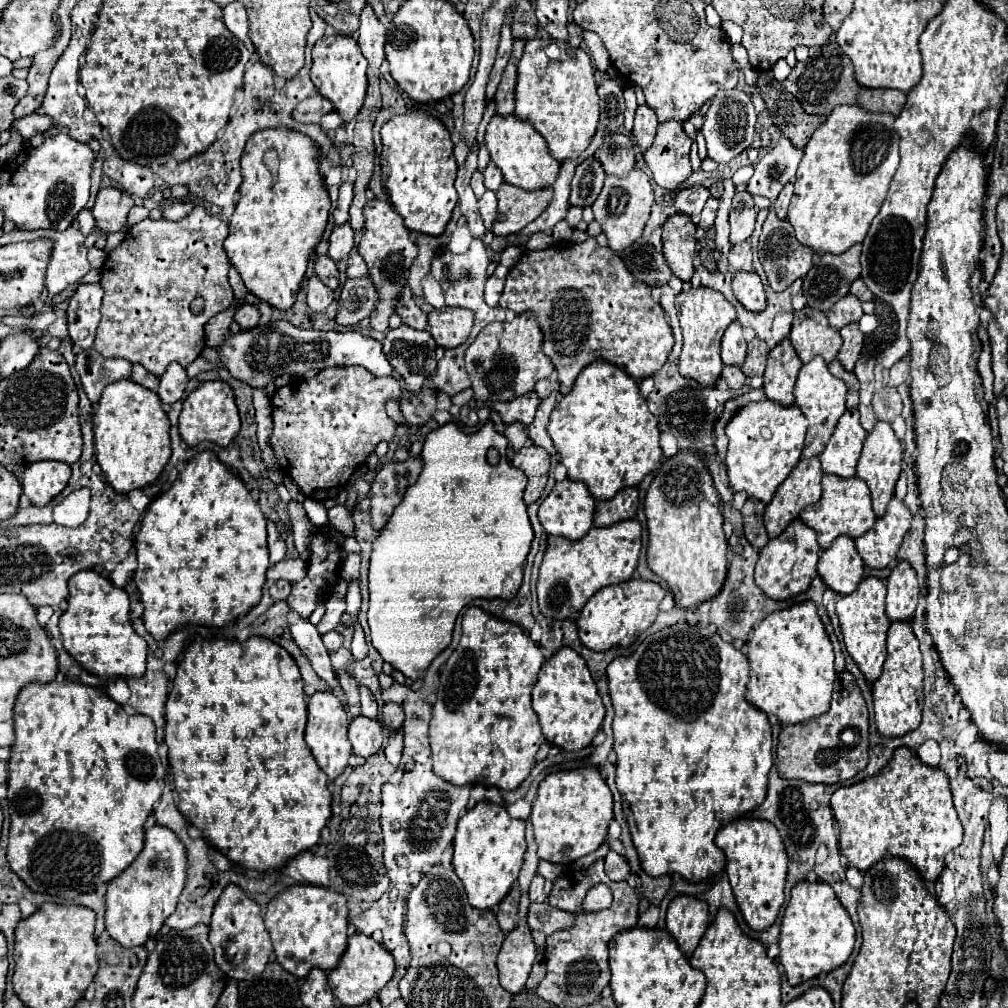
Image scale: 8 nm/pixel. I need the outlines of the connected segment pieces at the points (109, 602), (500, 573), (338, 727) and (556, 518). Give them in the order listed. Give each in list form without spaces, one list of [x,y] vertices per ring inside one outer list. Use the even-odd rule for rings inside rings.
[[[83,570],[69,582],[67,610],[59,620],[61,640],[65,650],[99,678],[139,678],[145,672],[147,642],[135,634],[129,622],[129,596],[109,578]]]
[[[455,422],[433,430],[421,452],[423,470],[417,484],[407,488],[403,500],[373,542],[367,610],[371,642],[385,662],[411,680],[417,680],[433,658],[451,644],[455,618],[463,606],[473,598],[511,600],[521,586],[533,528],[523,502],[527,476],[509,464],[507,448],[507,438],[495,432],[493,422],[483,424],[475,434],[465,434]],[[493,446],[501,452],[501,460],[495,466],[487,462],[487,450]]]
[[[315,692],[309,698],[309,720],[307,720],[307,730],[305,730],[305,742],[311,748],[319,768],[329,776],[329,780],[335,780],[349,766],[351,742],[347,738],[347,728],[349,728],[347,712],[335,694]]]
[[[563,480],[539,506],[539,522],[547,534],[579,540],[593,526],[595,498],[583,482]]]

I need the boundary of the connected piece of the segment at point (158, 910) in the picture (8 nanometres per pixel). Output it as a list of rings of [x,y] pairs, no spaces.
[[[155,824],[145,832],[145,846],[141,854],[125,868],[117,878],[107,884],[107,912],[105,926],[109,936],[123,948],[145,946],[149,938],[155,938],[165,920],[175,912],[179,894],[185,884],[187,856],[181,840],[165,826]]]

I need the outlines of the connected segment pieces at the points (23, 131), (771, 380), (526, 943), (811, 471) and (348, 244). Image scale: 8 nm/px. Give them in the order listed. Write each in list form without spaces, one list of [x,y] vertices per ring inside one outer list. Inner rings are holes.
[[[31,114],[31,116],[25,116],[21,120],[15,120],[15,126],[19,130],[19,136],[21,138],[33,138],[37,134],[43,134],[47,132],[49,128],[55,126],[55,122],[51,122],[51,116],[47,114]]]
[[[783,340],[781,344],[777,344],[767,358],[767,368],[763,376],[765,396],[771,402],[777,402],[781,406],[793,406],[795,404],[793,386],[801,366],[803,362],[799,360],[789,340]]]
[[[521,896],[519,924],[517,924],[515,932],[509,932],[505,936],[505,942],[503,942],[499,958],[497,958],[501,986],[511,994],[523,992],[525,982],[531,972],[531,966],[537,960],[537,948],[533,944],[531,930],[525,922],[527,908],[529,908],[529,898]]]
[[[817,456],[801,460],[787,480],[777,488],[773,500],[765,508],[763,524],[769,538],[779,536],[789,522],[793,522],[805,506],[821,498],[821,462]]]
[[[341,224],[341,226],[335,226],[331,236],[329,236],[329,256],[339,262],[339,260],[345,260],[351,250],[355,246],[355,232],[351,228],[351,224]]]

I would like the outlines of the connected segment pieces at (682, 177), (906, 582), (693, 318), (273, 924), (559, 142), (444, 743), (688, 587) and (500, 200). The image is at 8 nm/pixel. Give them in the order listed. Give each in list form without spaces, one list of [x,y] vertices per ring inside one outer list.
[[[675,120],[663,122],[657,128],[657,136],[653,146],[645,152],[645,162],[649,166],[649,170],[653,172],[653,180],[667,190],[675,190],[679,188],[691,174],[691,160],[689,160],[689,150],[691,150],[691,140],[689,136],[683,132],[683,126]]]
[[[897,562],[887,578],[885,614],[891,622],[907,622],[913,618],[919,600],[919,582],[915,570],[907,562]]]
[[[705,286],[683,290],[677,296],[675,306],[679,310],[679,324],[683,330],[683,350],[679,356],[679,372],[681,376],[693,378],[703,386],[713,386],[723,368],[723,362],[719,356],[721,336],[725,328],[735,320],[735,308],[731,308],[731,304],[727,304],[727,300],[719,292]]]
[[[293,886],[279,894],[265,912],[265,928],[271,936],[277,962],[297,978],[307,978],[311,968],[333,970],[347,950],[347,900],[343,894],[321,886]]]
[[[533,38],[527,40],[523,58],[517,64],[517,86],[515,86],[515,118],[529,122],[549,144],[549,152],[555,160],[563,162],[567,158],[577,158],[593,140],[599,122],[599,96],[593,78],[593,66],[587,52],[573,48],[569,42],[553,38]]]
[[[467,608],[463,614],[463,636],[459,648],[441,668],[441,686],[429,724],[429,742],[433,752],[433,772],[455,786],[483,784],[503,790],[515,790],[535,766],[535,754],[545,742],[539,720],[531,710],[531,690],[537,672],[545,662],[541,646],[529,640],[527,632],[513,622],[499,620],[481,608]]]
[[[679,452],[667,462],[661,462],[645,496],[645,516],[647,516],[647,530],[649,530],[647,566],[667,582],[677,608],[697,606],[719,594],[727,572],[727,538],[721,528],[723,514],[721,514],[719,494],[713,486],[713,478],[707,466],[697,454]]]
[[[501,184],[497,192],[497,218],[491,232],[495,236],[519,234],[529,222],[533,222],[549,204],[553,190],[527,192],[513,188],[511,184]]]

